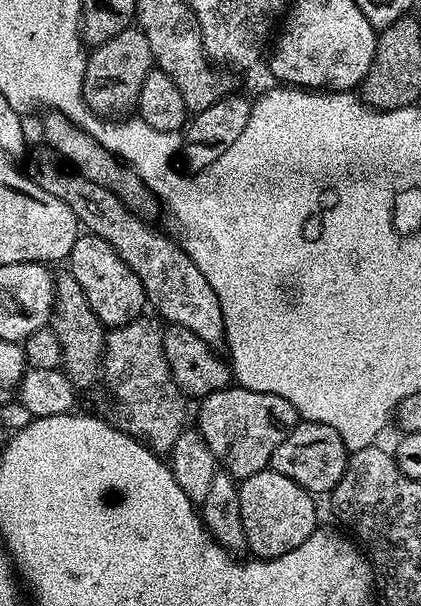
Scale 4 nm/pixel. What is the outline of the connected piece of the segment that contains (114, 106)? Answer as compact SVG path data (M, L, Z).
M133 26L122 30L122 34L114 34L110 42L95 45L87 53L84 62L84 101L97 114L107 114L112 118L123 117L135 109L138 90L142 88L143 79L153 67L150 41L144 29Z

